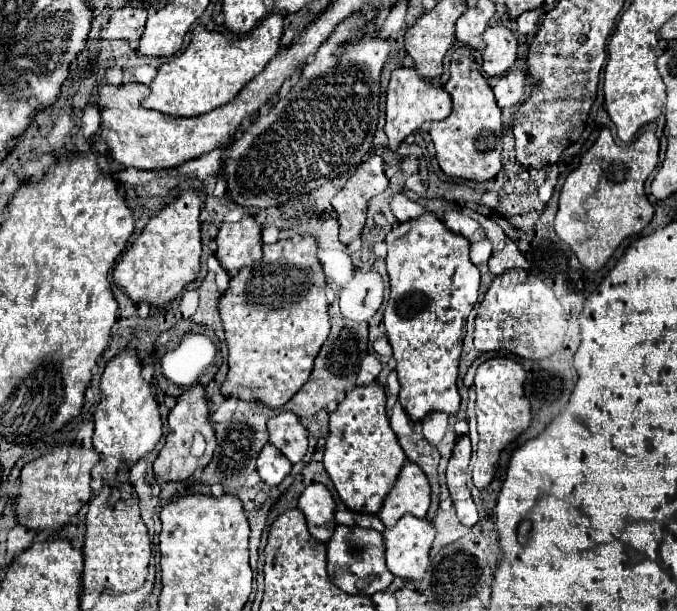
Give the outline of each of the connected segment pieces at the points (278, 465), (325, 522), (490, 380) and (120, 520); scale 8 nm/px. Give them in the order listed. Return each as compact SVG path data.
M265 444L257 458L257 472L265 484L281 484L281 480L289 474L291 462L281 454L273 444Z
M311 484L299 496L299 510L305 514L307 528L313 538L327 542L335 530L335 502L323 484Z
M495 356L485 360L475 374L475 392L477 392L477 430L479 430L479 444L477 444L477 460L473 464L473 484L477 488L487 488L493 480L495 464L501 456L501 450L521 436L531 424L531 406L525 398L525 370L519 362L505 356Z
M121 476L117 482L121 498L115 504L109 504L111 500L111 486L105 484L99 494L89 502L89 512L87 512L87 532L85 532L85 544L83 544L83 558L85 558L85 570L83 570L83 588L85 592L89 590L113 590L113 592L129 592L141 586L147 576L147 564L151 558L151 540L145 528L145 522L141 520L139 514L139 498L127 476Z

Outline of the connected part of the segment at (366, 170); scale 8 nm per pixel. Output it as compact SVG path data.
M371 156L367 162L361 162L355 174L347 180L343 190L331 200L337 220L341 224L339 240L343 244L351 244L365 226L367 202L387 188L389 180L383 172L383 158Z

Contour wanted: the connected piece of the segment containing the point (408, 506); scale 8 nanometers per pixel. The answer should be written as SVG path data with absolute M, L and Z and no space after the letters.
M405 462L401 468L393 488L389 490L383 506L379 510L379 520L385 528L391 528L403 514L413 514L417 518L425 518L429 508L429 482L413 462Z

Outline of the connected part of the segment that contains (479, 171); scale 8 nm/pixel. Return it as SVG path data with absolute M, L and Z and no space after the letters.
M467 46L453 50L451 76L445 84L445 90L453 100L453 112L445 120L433 122L429 130L441 170L453 178L465 178L475 182L491 180L501 170L501 148L503 148L501 110L495 102L491 86L477 70L477 64Z

